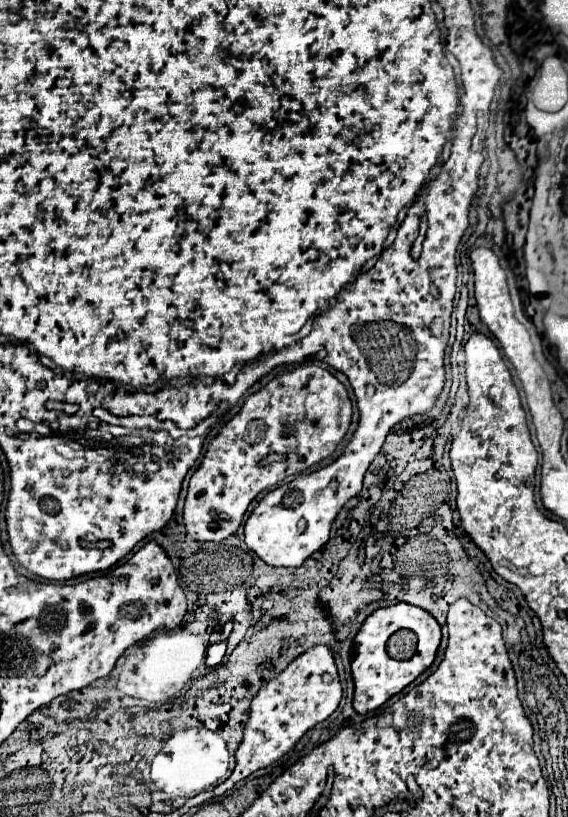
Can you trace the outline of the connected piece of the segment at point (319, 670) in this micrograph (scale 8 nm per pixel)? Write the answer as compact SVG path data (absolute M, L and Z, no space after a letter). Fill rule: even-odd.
M314 646L308 652L294 658L284 672L272 678L254 696L244 728L244 738L236 750L236 768L232 776L216 786L212 796L220 796L230 790L238 780L250 776L252 772L270 766L280 756L284 756L310 728L326 720L340 704L342 688L338 680L338 670L334 656L328 646Z

